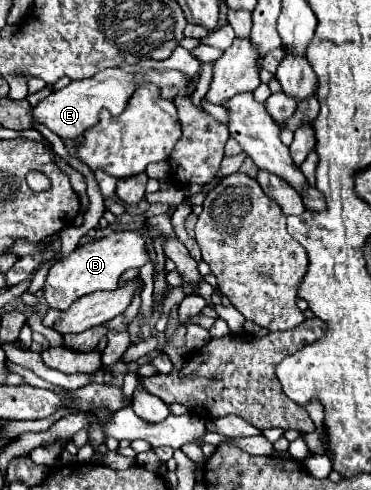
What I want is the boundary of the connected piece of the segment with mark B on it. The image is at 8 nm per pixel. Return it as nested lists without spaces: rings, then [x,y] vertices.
[[[114,231],[110,237],[102,237],[88,245],[78,245],[70,255],[60,259],[48,273],[42,287],[44,299],[50,309],[66,311],[76,299],[94,291],[112,291],[118,287],[118,279],[132,267],[142,267],[148,261],[144,237],[132,231]]]

